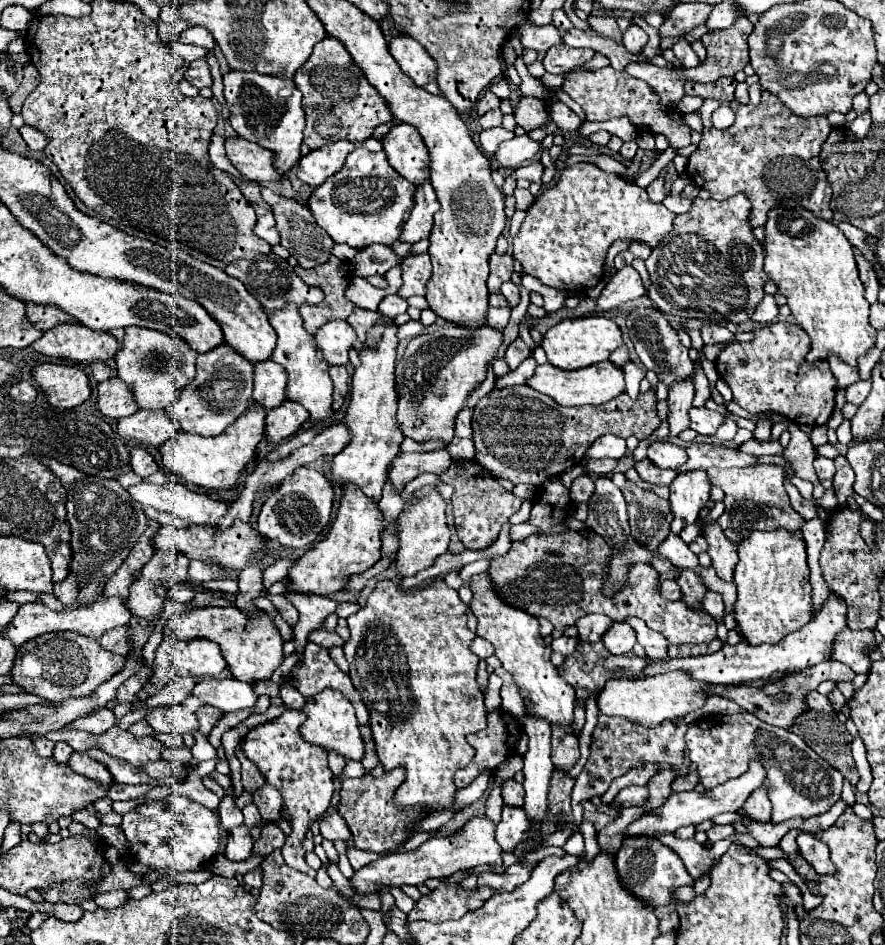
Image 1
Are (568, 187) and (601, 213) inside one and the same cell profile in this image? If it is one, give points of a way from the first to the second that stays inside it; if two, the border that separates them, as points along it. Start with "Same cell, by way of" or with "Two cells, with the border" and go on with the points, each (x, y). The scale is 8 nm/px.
Same cell, by way of (582, 203)

